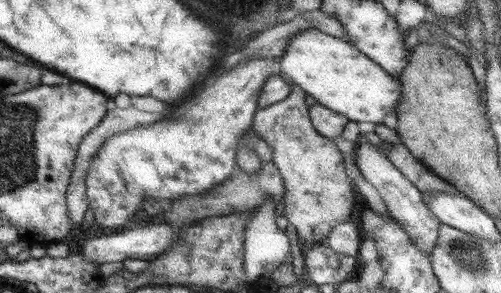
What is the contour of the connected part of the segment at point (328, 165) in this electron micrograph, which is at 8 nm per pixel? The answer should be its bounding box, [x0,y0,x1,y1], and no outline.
[250,82,356,244]

